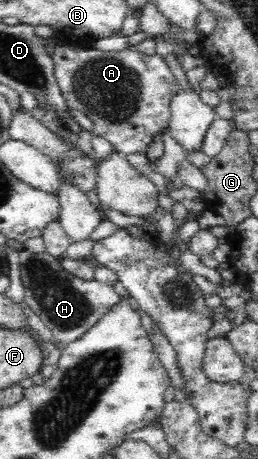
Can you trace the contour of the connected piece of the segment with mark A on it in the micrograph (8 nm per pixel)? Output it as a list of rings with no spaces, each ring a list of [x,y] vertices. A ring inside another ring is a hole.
[[[61,43],[56,46],[51,56],[55,62],[55,79],[66,100],[73,110],[79,110],[93,122],[93,134],[109,141],[113,149],[121,156],[146,153],[146,149],[153,137],[161,130],[168,128],[170,123],[171,100],[179,92],[179,84],[171,73],[165,57],[141,55],[135,46],[128,46],[123,51],[102,52],[96,50],[89,43],[73,47],[70,43]]]

